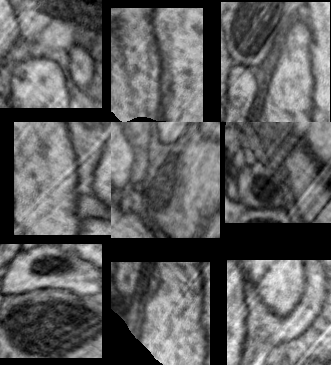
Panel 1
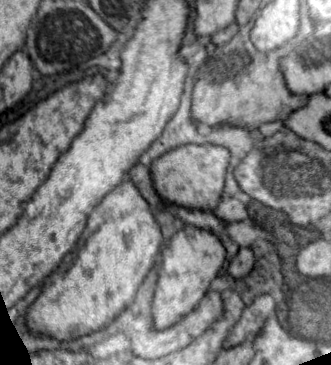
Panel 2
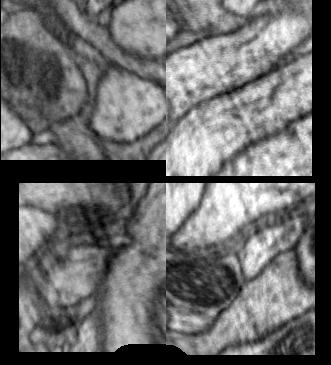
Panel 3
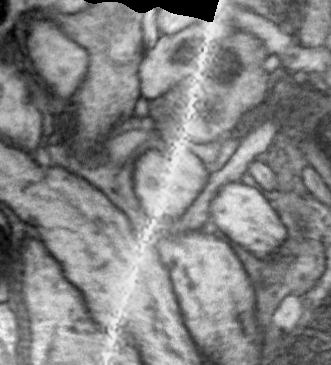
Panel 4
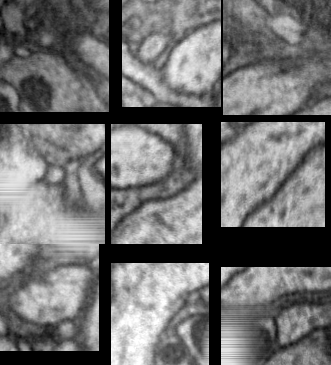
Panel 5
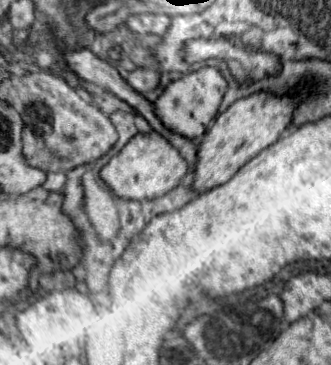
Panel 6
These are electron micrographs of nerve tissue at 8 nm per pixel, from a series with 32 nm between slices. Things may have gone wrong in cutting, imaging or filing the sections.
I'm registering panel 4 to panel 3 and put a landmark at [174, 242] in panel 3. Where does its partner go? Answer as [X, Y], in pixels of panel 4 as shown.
[35, 243]

